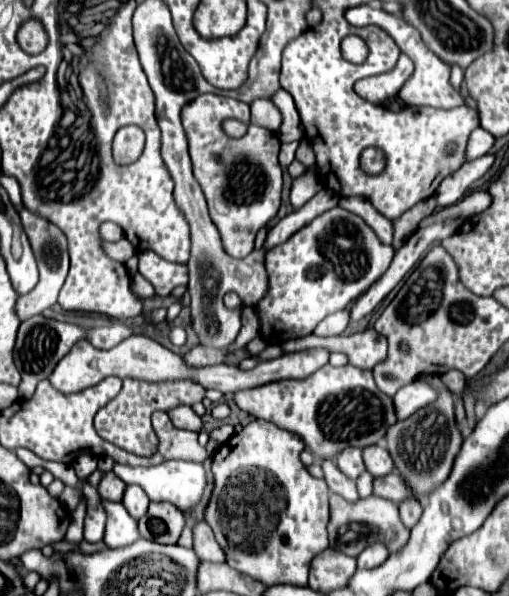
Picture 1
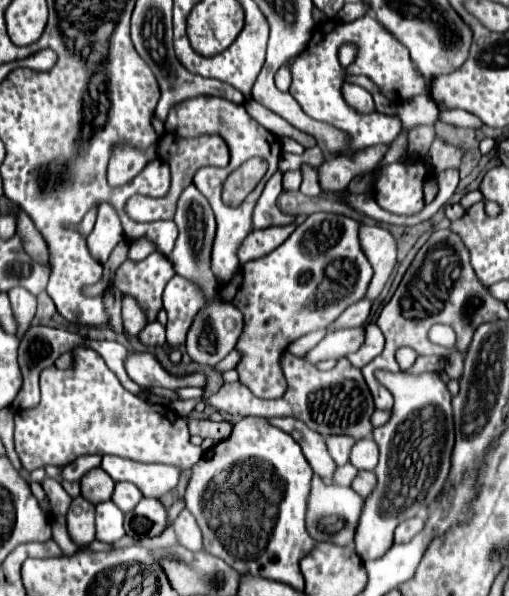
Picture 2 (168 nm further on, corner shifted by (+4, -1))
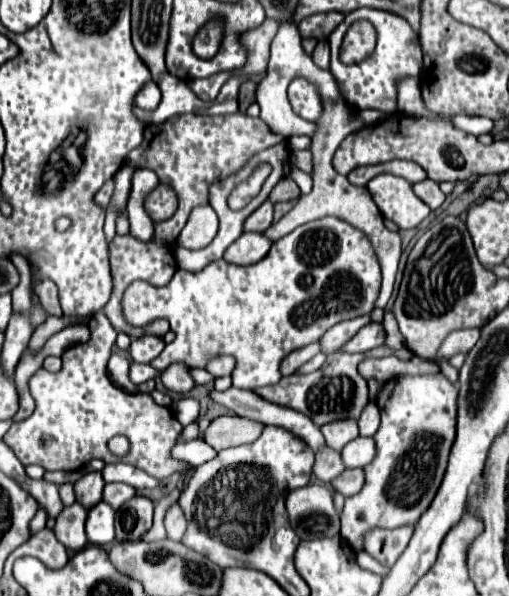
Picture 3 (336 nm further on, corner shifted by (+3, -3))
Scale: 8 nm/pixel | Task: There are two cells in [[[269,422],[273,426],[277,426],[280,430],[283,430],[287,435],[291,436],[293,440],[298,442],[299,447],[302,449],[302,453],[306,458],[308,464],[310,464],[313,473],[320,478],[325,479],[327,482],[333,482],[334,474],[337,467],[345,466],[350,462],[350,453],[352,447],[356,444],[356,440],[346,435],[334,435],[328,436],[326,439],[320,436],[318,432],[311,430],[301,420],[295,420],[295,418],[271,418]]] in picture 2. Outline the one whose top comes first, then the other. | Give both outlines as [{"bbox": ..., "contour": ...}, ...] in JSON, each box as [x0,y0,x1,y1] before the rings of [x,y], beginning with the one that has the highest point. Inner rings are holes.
[{"bbox":[269,418,337,482],"contour":[[[271,418],[269,422],[298,442],[313,473],[327,482],[333,482],[337,465],[328,453],[325,438],[295,418]]]},{"bbox":[325,435,356,467],"contour":[[[346,435],[328,436],[325,439],[328,453],[337,467],[345,466],[350,462],[350,453],[356,442],[354,438]]]}]

